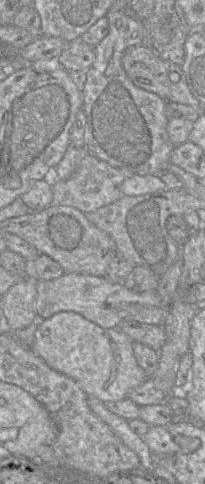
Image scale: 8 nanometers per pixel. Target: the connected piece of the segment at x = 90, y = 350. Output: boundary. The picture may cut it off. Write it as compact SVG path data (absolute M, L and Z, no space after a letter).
M66 311L38 319L32 349L50 368L74 380L88 396L106 403L128 398L128 393L146 379L134 356L133 343L119 328L104 329Z

